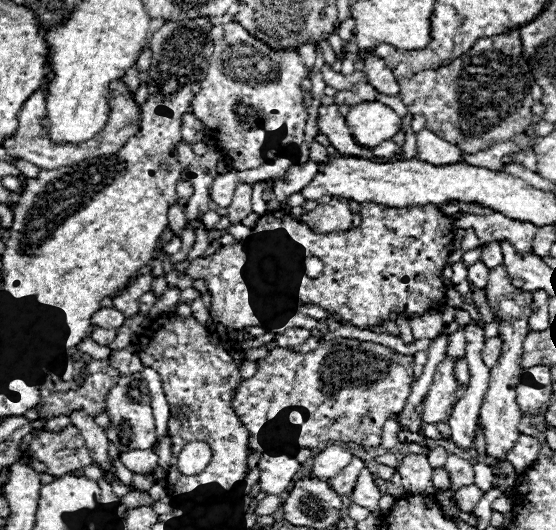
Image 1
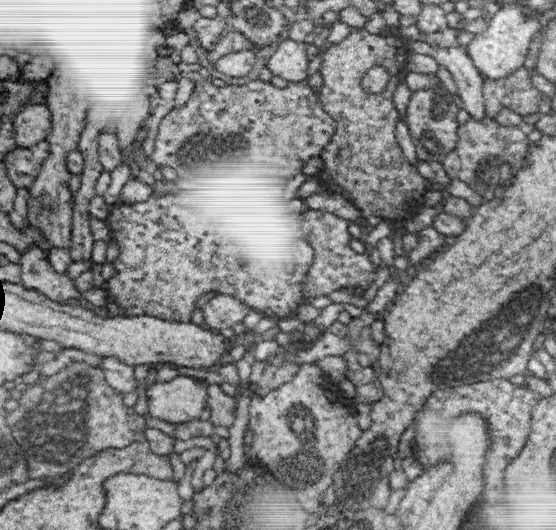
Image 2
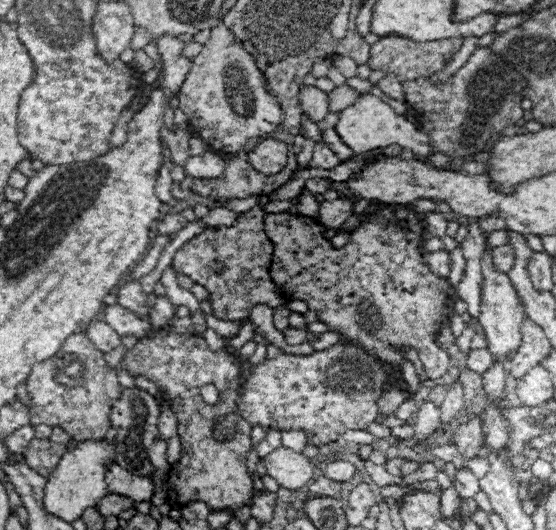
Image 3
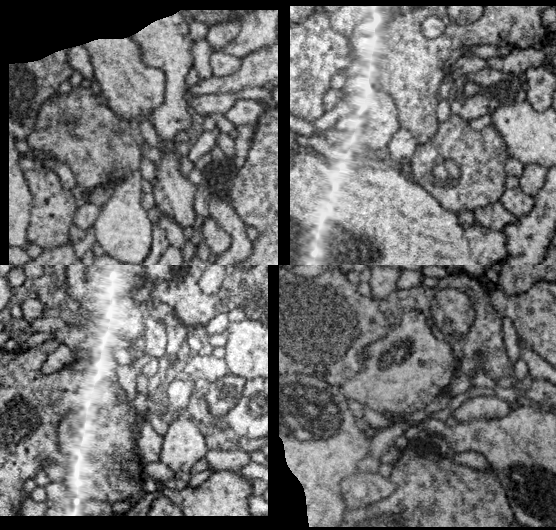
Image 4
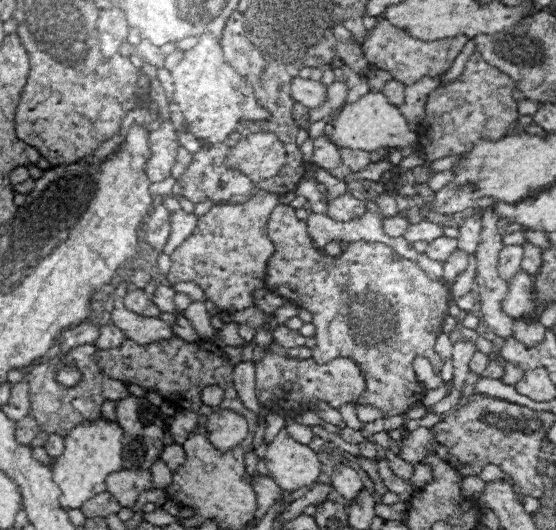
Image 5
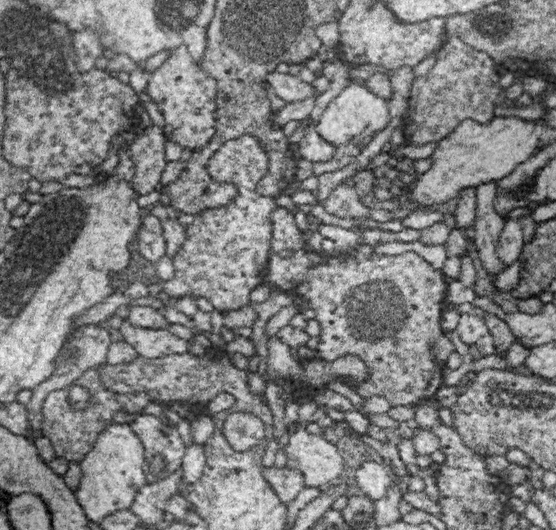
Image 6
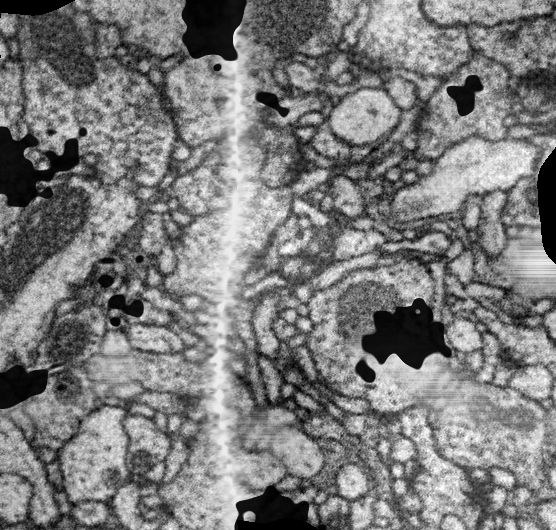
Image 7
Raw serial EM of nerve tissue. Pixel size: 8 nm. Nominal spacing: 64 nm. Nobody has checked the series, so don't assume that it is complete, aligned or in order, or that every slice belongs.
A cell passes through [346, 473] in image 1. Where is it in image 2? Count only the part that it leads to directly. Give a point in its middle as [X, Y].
[233, 40]

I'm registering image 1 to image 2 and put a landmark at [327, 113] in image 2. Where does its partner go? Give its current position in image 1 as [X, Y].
[239, 420]

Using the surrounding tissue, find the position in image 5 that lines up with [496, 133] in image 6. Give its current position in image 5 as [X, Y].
[508, 155]

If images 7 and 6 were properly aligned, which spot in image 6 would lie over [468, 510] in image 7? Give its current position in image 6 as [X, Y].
[493, 498]

